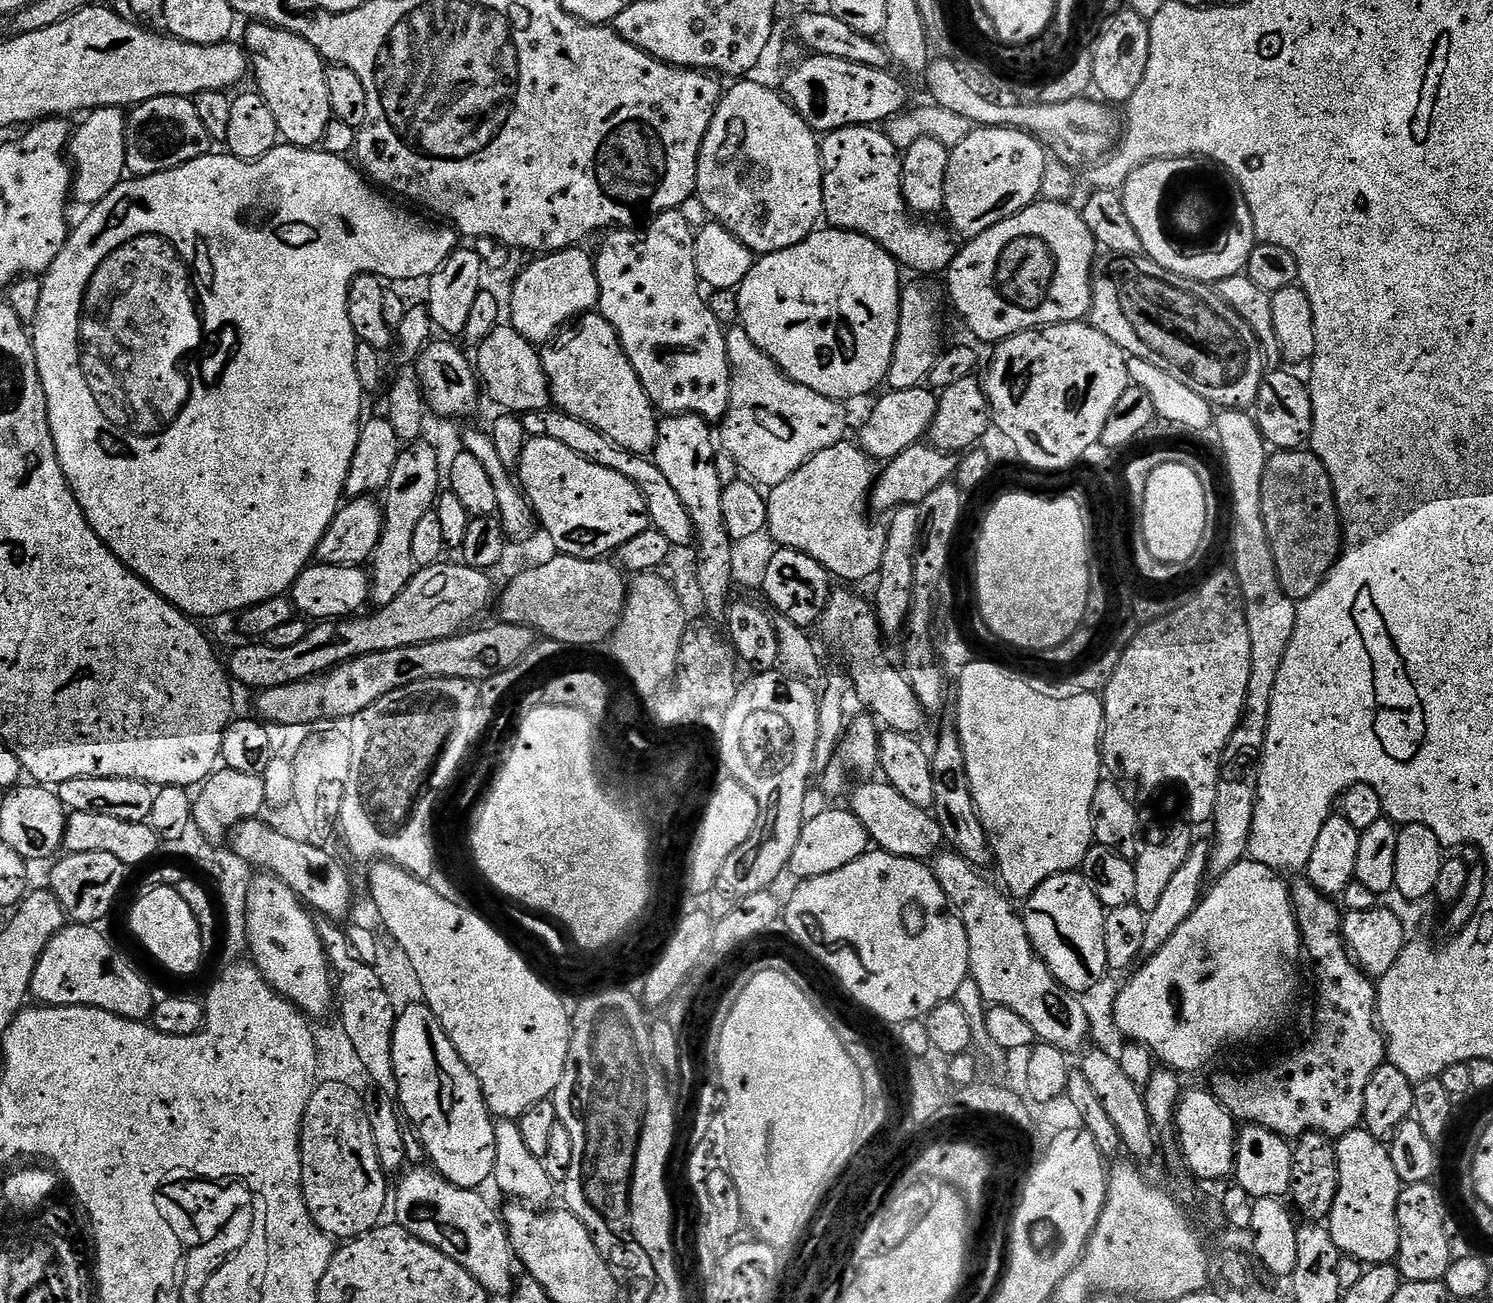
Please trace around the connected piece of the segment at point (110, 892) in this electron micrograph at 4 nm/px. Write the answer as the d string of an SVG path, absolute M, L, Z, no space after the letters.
M70 852L61 855L52 866L47 887L54 894L54 898L58 898L65 917L71 923L96 926L101 923L99 920L104 920L111 914L112 907L115 906L116 899L124 888L124 872L126 872L125 864L118 862L114 854Z

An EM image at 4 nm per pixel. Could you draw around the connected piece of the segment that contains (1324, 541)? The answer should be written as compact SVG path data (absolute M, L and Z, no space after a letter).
M1273 451L1262 474L1262 518L1274 554L1282 590L1291 600L1304 600L1330 574L1340 559L1342 529L1330 474L1316 453Z

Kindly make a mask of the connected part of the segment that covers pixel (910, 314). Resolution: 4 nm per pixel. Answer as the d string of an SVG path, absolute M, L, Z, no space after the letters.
M922 276L901 289L898 338L886 381L891 391L912 389L925 383L942 354L942 306L946 304L946 292L943 285L934 280L937 279Z

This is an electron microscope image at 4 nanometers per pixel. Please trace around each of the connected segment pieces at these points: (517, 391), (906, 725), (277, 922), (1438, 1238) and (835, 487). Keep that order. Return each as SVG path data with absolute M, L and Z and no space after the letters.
M499 324L477 345L474 364L487 399L498 402L506 412L536 412L551 405L551 392L545 376L543 357L535 345L522 338L510 324Z
M833 591L818 628L844 655L848 663L846 672L851 679L851 691L862 703L868 704L867 711L889 732L901 732L907 736L920 734L926 721L924 707L918 702L918 694L914 694L908 677L897 665L895 668L888 661L888 652L883 644L886 637L880 630L875 607L852 592Z
M256 874L252 877L252 885L246 898L246 930L248 931L247 951L252 951L251 963L262 975L264 981L269 984L280 996L292 1001L305 1016L315 1018L324 1016L334 1008L334 985L332 973L328 970L328 959L324 953L324 947L320 941L320 935L316 929L316 921L313 913L302 903L299 896L286 886L277 876L271 874Z
M1435 1183L1406 1184L1401 1187L1398 1198L1398 1254L1394 1261L1400 1275L1407 1282L1438 1282L1450 1269L1453 1258L1450 1254L1450 1229L1448 1208L1444 1196L1435 1188Z
M841 442L830 446L830 450L822 450L822 454L814 454L786 482L778 482L767 493L768 526L775 545L781 548L793 548L818 562L829 576L840 580L868 580L879 573L882 566L882 554L886 554L885 525L875 524L870 515L870 497L872 485L878 475L877 465L871 456L860 447L859 443Z

